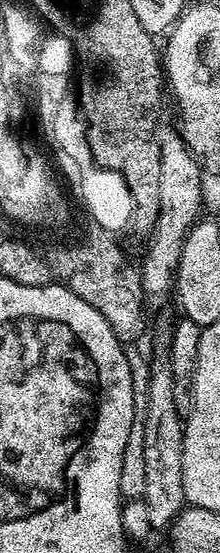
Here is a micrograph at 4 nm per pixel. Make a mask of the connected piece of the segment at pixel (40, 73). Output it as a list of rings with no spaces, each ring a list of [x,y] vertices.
[[[56,32],[42,38],[37,49],[36,74],[36,114],[40,132],[46,142],[57,171],[68,180],[73,192],[82,200],[89,219],[102,228],[118,234],[133,221],[135,211],[132,194],[123,175],[118,171],[102,168],[95,162],[91,152],[88,125],[80,113],[80,104],[74,89],[72,70],[76,66],[73,44],[69,37]]]

